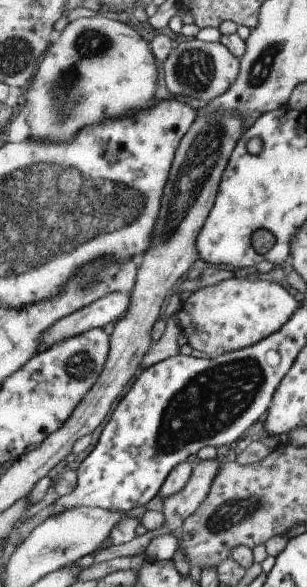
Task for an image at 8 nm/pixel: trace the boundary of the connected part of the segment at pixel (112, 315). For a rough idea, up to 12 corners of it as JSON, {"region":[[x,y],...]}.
{"region":[[113,292],[59,318],[37,352],[91,328],[115,323],[130,294]]}

